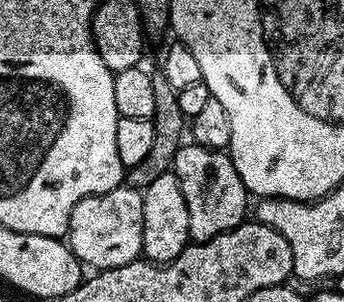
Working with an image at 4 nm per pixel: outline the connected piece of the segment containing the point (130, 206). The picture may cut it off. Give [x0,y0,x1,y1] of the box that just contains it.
[66,186,143,270]

